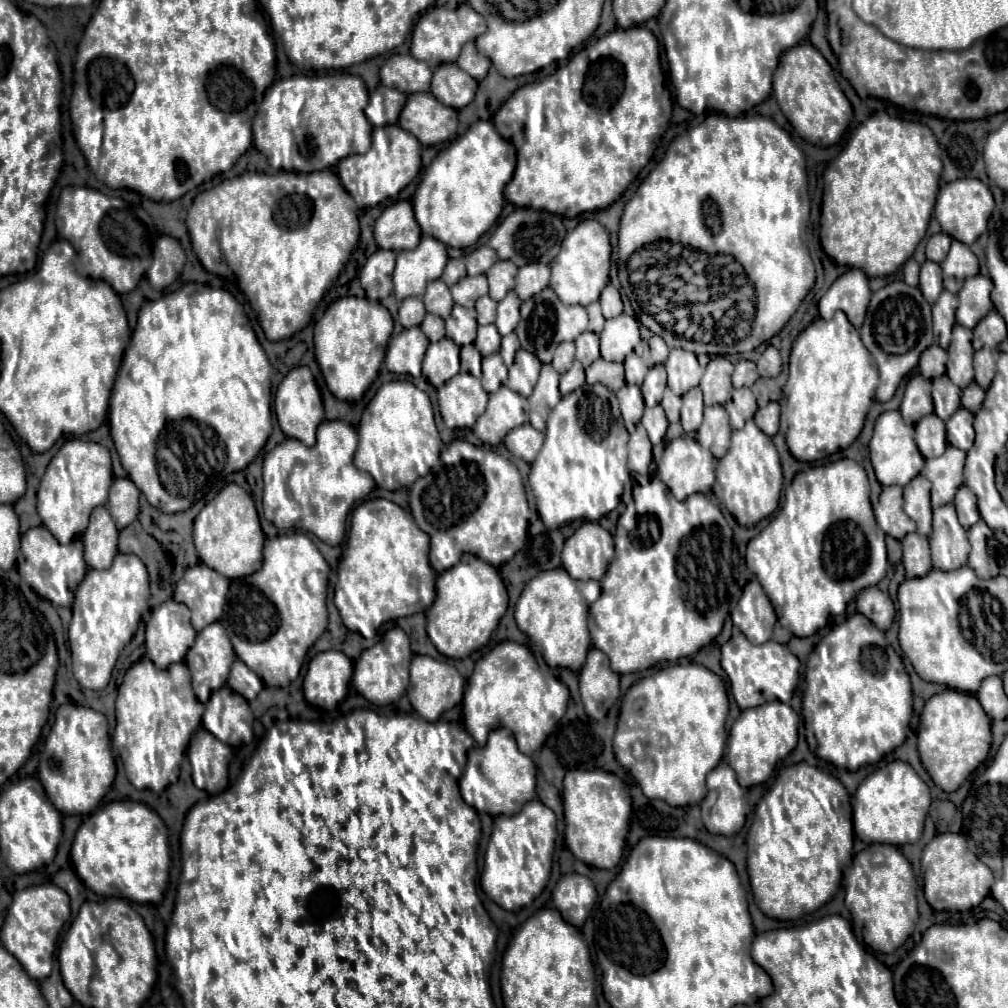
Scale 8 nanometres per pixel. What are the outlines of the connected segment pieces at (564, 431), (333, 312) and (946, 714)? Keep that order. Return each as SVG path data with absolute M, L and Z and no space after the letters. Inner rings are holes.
M583 385L581 389L561 397L559 405L549 415L545 443L537 459L531 463L529 473L529 487L533 489L539 517L547 529L559 529L575 519L599 521L619 505L623 485L629 479L627 439L629 433L621 421L617 397L611 389L605 389L605 385Z
M343 297L343 299L335 301L325 311L325 315L315 325L315 359L319 363L319 369L325 377L325 383L329 387L329 391L337 399L341 399L341 401L359 401L363 397L363 393L371 387L371 383L375 381L375 377L379 373L379 367L385 359L385 349L387 349L391 333L393 333L391 313L387 309L383 309L381 305L371 305L367 299Z
M947 689L927 699L921 725L919 725L919 757L933 783L951 793L975 771L989 755L991 745L991 719L981 709L979 701L971 693L957 693Z

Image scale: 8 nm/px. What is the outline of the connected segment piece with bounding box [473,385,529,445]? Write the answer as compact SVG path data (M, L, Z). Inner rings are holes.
M503 385L499 391L489 395L489 405L477 419L473 433L483 443L497 445L505 439L509 429L515 429L525 421L529 421L527 399Z

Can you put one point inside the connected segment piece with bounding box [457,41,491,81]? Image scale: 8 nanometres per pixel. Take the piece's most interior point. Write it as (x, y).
(477, 65)

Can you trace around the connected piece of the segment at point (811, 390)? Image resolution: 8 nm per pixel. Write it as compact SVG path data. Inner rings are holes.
M843 311L831 321L815 319L793 343L787 397L787 445L795 459L814 462L847 449L863 429L865 415L873 403L879 373L871 353L859 339L859 331Z

